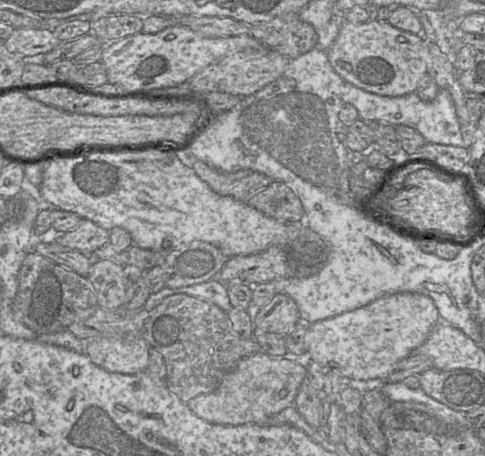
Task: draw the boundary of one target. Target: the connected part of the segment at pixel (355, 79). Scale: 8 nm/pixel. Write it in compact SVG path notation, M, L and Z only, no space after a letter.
M344 21L339 34L326 51L330 65L345 81L367 92L397 97L415 92L428 69L428 42L422 35L414 35L391 26L388 22L369 21L354 24Z

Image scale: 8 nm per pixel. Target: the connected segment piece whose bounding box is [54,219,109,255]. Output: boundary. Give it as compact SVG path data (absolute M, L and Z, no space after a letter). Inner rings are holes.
M81 219L74 229L62 235L54 235L54 241L90 255L109 243L109 232L91 220Z

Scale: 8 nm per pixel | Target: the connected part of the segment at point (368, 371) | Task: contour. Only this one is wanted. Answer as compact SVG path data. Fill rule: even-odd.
M396 293L340 315L307 325L306 358L337 370L350 380L384 381L395 366L418 349L441 322L433 300L418 293Z

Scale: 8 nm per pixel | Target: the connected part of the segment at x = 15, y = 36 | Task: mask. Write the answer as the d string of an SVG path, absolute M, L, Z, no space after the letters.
M15 28L5 41L10 52L20 54L26 60L34 60L56 49L62 41L51 31L38 28Z

